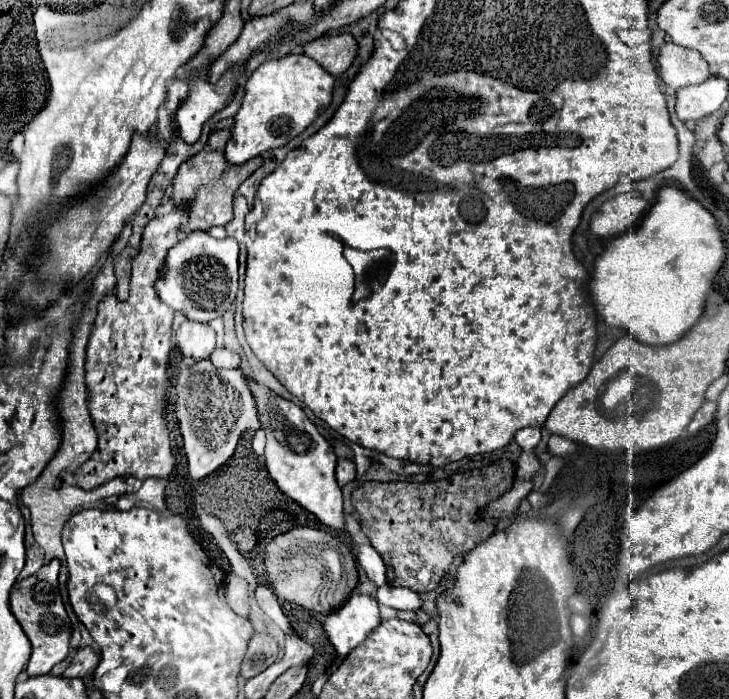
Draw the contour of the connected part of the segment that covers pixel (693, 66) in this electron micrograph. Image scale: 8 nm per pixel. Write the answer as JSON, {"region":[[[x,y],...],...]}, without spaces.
{"region":[[[665,42],[657,52],[659,78],[673,90],[687,84],[699,84],[709,78],[709,70],[699,52]]]}

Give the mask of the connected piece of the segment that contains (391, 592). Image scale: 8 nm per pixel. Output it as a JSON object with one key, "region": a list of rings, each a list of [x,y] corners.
{"region":[[[381,586],[377,590],[379,602],[385,606],[391,606],[395,610],[409,610],[417,612],[421,606],[421,598],[417,592],[411,592],[407,588],[391,588],[391,586]]]}

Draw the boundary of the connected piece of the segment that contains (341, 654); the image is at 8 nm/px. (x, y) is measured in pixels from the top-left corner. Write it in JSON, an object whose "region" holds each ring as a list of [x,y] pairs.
{"region":[[[351,594],[351,598],[321,620],[321,628],[337,652],[337,658],[345,658],[357,648],[367,634],[381,624],[375,598]]]}

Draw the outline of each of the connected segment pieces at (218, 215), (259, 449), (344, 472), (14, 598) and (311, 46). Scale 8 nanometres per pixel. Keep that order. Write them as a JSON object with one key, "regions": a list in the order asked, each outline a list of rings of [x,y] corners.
{"regions":[[[[215,130],[205,148],[195,154],[193,158],[185,160],[179,166],[179,172],[175,174],[173,180],[173,202],[189,202],[191,212],[189,212],[189,222],[181,228],[185,234],[195,232],[195,230],[209,230],[211,226],[225,226],[227,222],[233,220],[233,196],[235,190],[241,186],[243,180],[247,180],[261,164],[263,158],[253,158],[241,166],[235,166],[227,162],[225,158],[225,144],[231,138],[231,130]]],[[[259,428],[257,432],[255,432],[255,436],[253,436],[253,452],[257,454],[257,458],[263,462],[263,448],[265,448],[266,436],[265,430],[263,428]]],[[[339,458],[337,460],[337,480],[339,480],[339,484],[345,486],[353,478],[355,478],[355,464],[347,458]]],[[[53,558],[33,576],[15,582],[11,590],[11,612],[31,642],[31,658],[25,668],[29,676],[47,674],[55,664],[63,662],[69,654],[71,622],[69,622],[69,616],[65,612],[65,606],[57,588],[59,568],[61,568],[61,562]]],[[[347,32],[323,36],[303,46],[303,52],[315,62],[319,62],[333,76],[341,76],[353,64],[353,60],[357,58],[357,50],[357,40]]]]}

